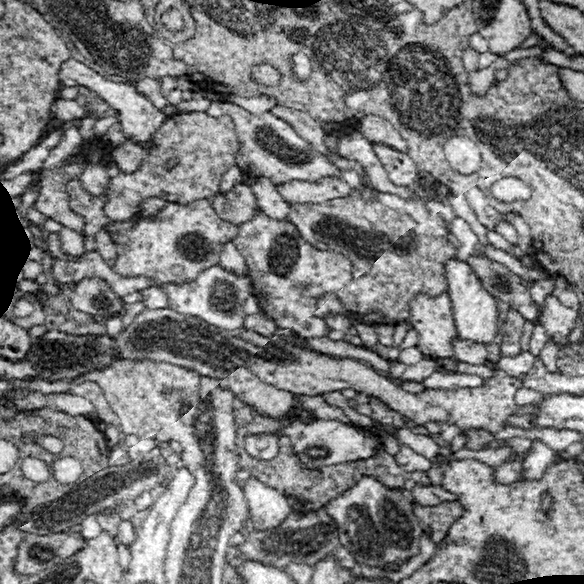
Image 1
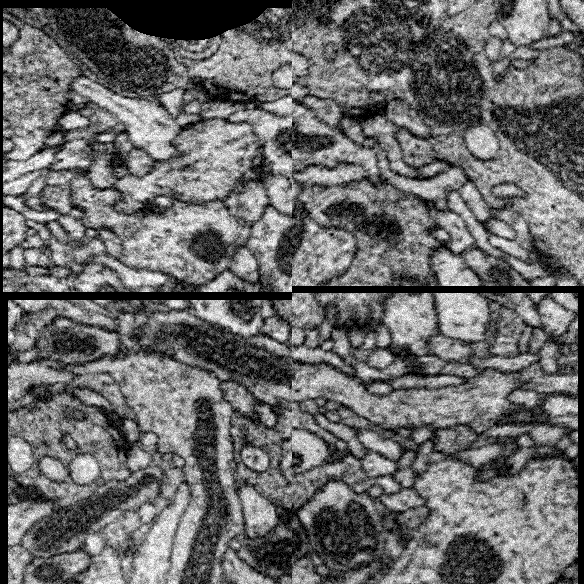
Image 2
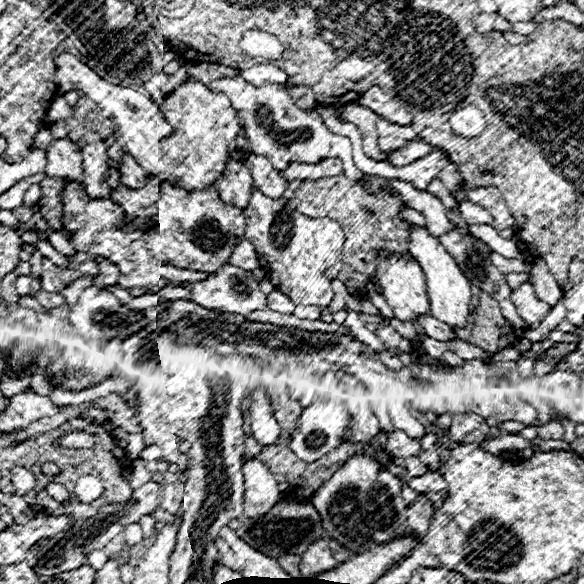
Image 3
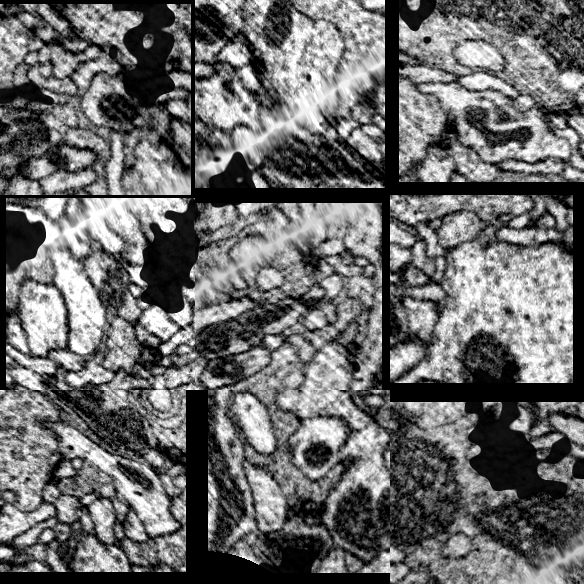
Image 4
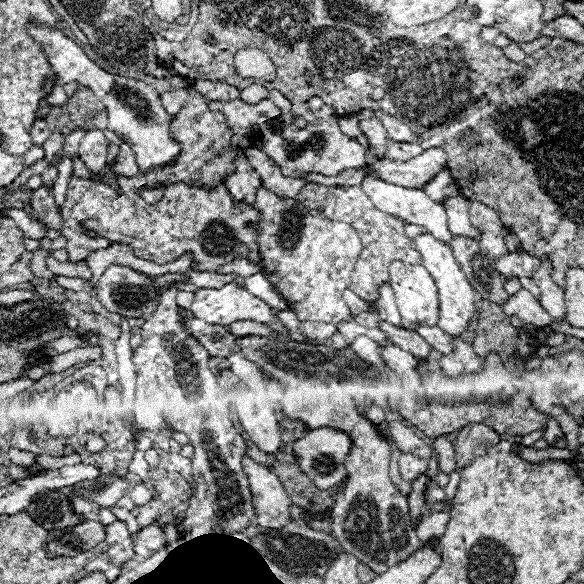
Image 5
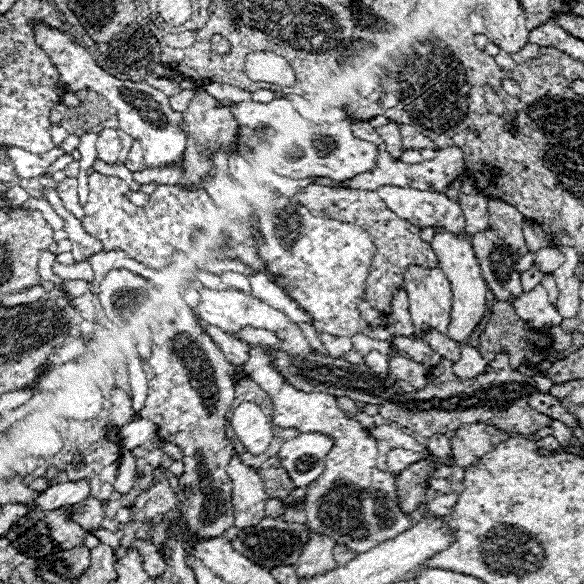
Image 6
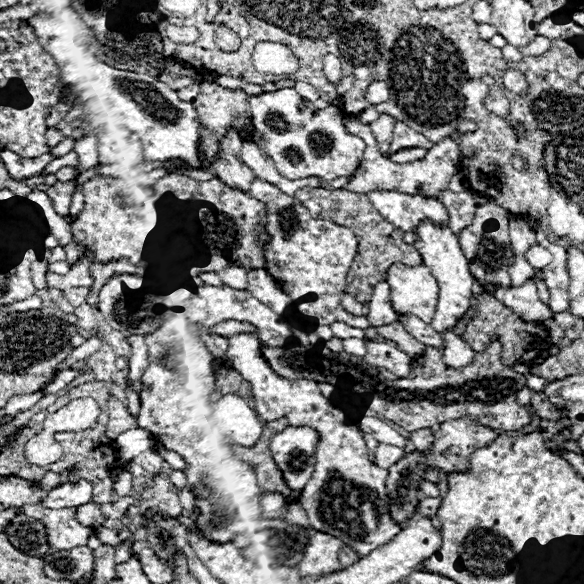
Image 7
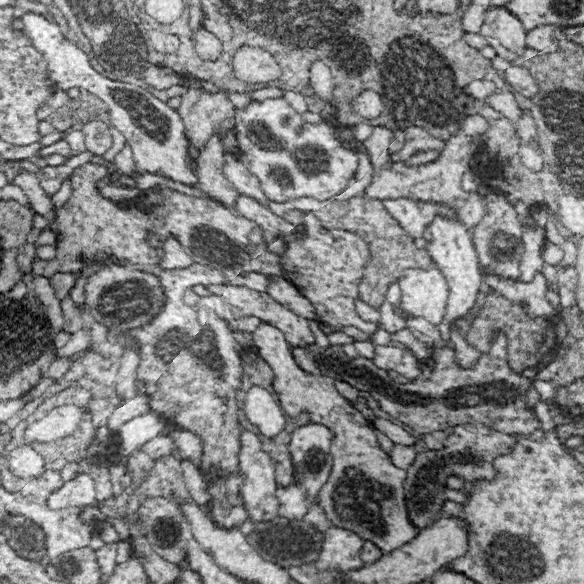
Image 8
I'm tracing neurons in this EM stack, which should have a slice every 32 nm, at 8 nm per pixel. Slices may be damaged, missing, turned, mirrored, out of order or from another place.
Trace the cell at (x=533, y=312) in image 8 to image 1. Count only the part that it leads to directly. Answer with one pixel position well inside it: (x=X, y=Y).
(x=559, y=320)

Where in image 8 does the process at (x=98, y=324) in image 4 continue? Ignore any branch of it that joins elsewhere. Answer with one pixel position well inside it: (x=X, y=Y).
(x=453, y=249)

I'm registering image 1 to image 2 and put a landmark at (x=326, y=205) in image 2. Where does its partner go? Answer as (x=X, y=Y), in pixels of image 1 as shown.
(x=318, y=224)

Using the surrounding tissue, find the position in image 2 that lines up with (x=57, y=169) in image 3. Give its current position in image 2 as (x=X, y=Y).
(x=64, y=165)

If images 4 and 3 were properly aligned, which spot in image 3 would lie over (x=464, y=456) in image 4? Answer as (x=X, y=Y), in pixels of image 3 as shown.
(x=477, y=25)

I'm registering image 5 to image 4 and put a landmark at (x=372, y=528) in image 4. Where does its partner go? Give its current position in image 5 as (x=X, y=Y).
(x=382, y=542)

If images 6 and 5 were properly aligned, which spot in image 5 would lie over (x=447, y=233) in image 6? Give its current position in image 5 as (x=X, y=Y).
(x=428, y=232)

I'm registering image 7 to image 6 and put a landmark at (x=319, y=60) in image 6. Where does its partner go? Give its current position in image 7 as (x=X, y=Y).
(x=319, y=44)

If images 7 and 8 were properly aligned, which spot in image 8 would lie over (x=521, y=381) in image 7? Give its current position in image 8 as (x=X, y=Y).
(x=529, y=384)

